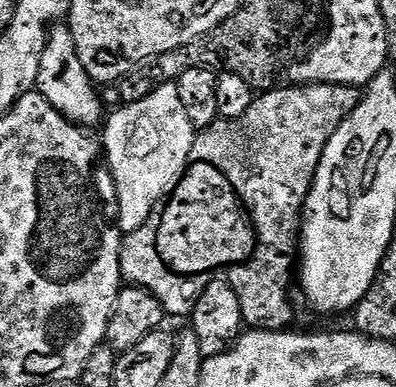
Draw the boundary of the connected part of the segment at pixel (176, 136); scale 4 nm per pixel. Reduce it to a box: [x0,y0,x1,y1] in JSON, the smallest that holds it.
[103,82,195,232]

